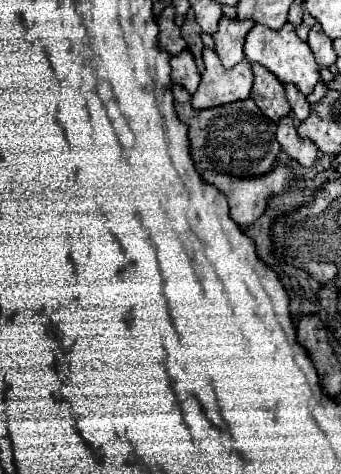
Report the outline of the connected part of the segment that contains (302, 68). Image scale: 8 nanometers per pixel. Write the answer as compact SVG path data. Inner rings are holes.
M286 23L278 31L268 29L264 25L254 25L246 37L244 55L250 63L260 63L266 69L270 69L282 83L294 83L304 95L312 93L314 85L320 81L320 73L318 73L314 55L312 55L308 43L296 35L296 29L292 23Z

